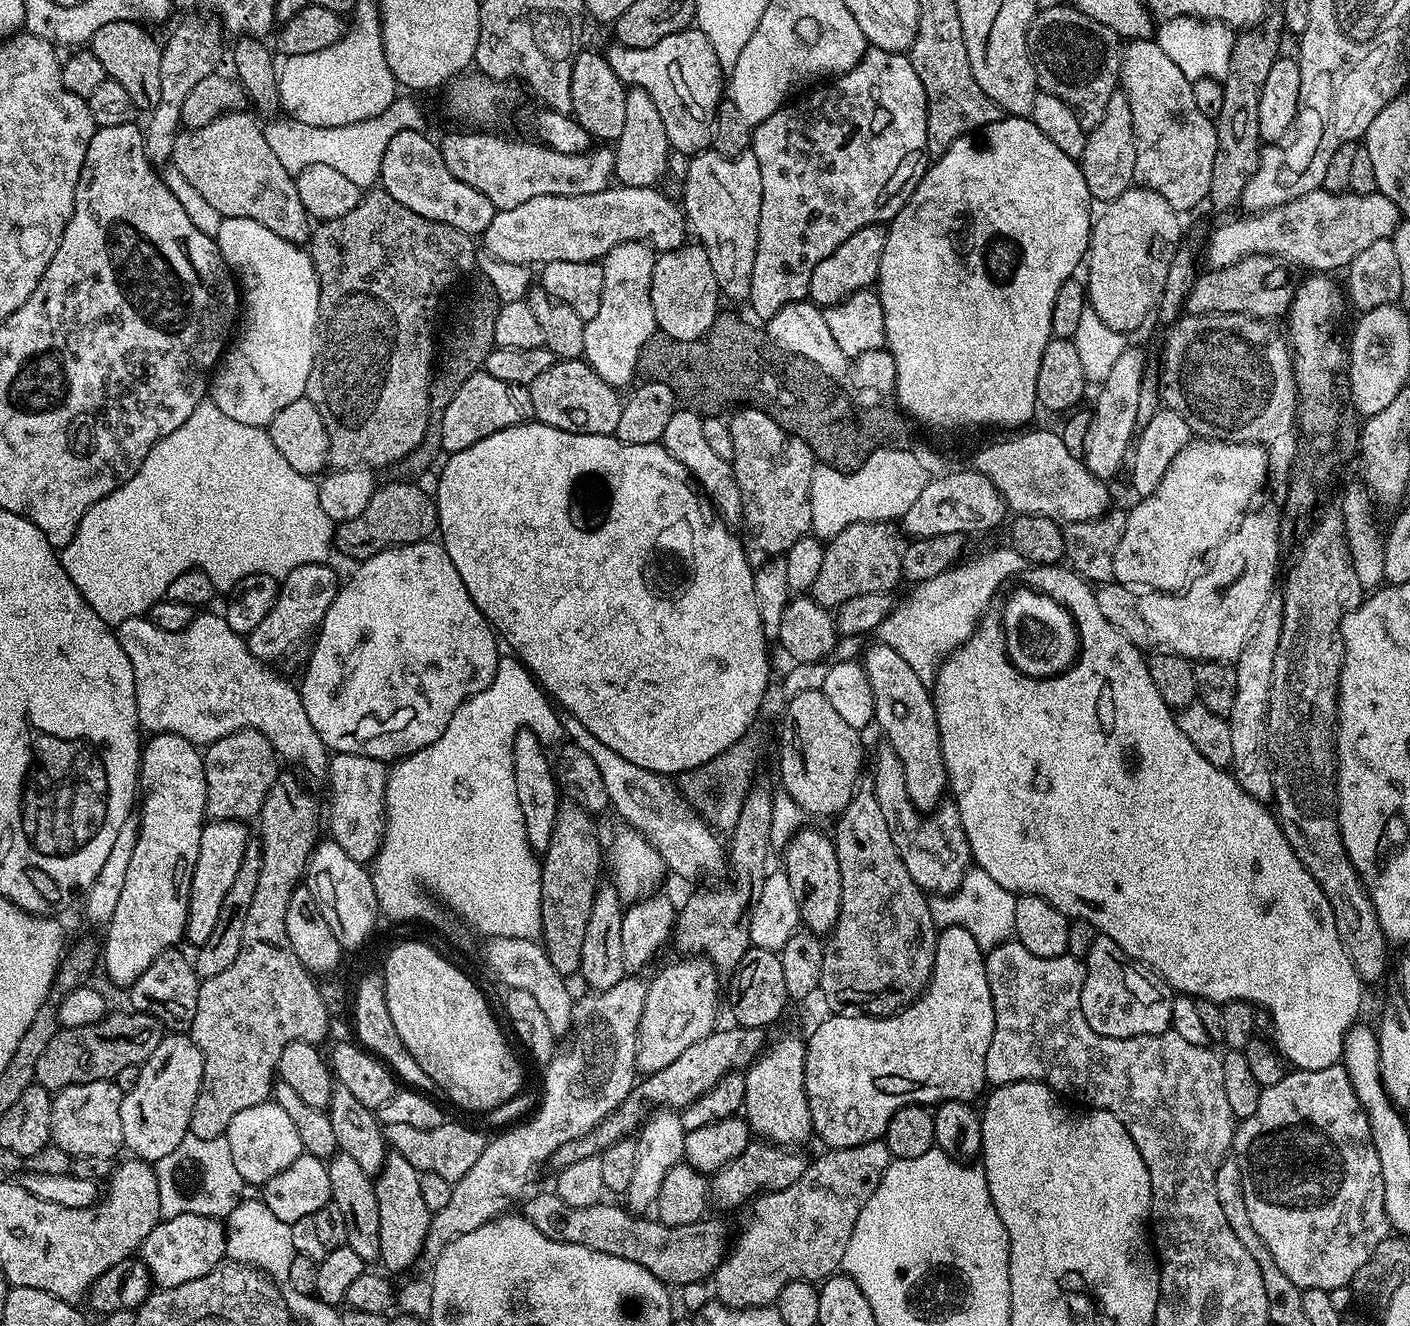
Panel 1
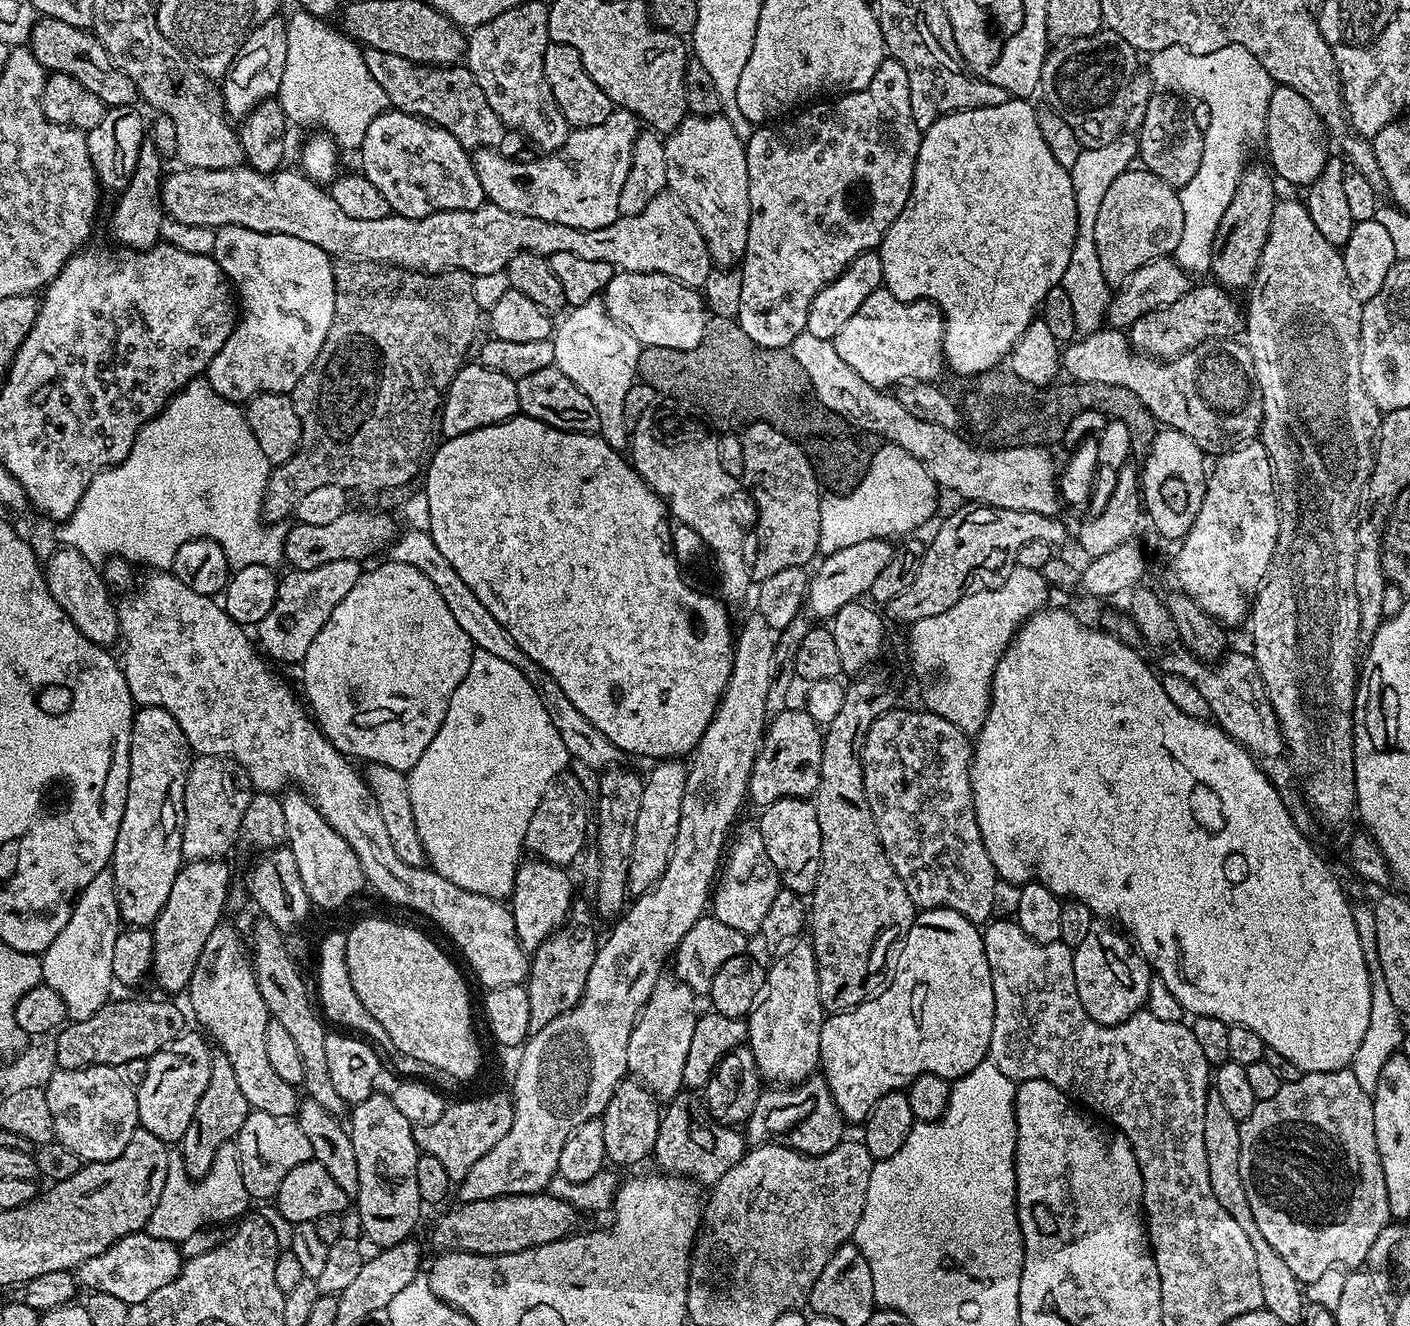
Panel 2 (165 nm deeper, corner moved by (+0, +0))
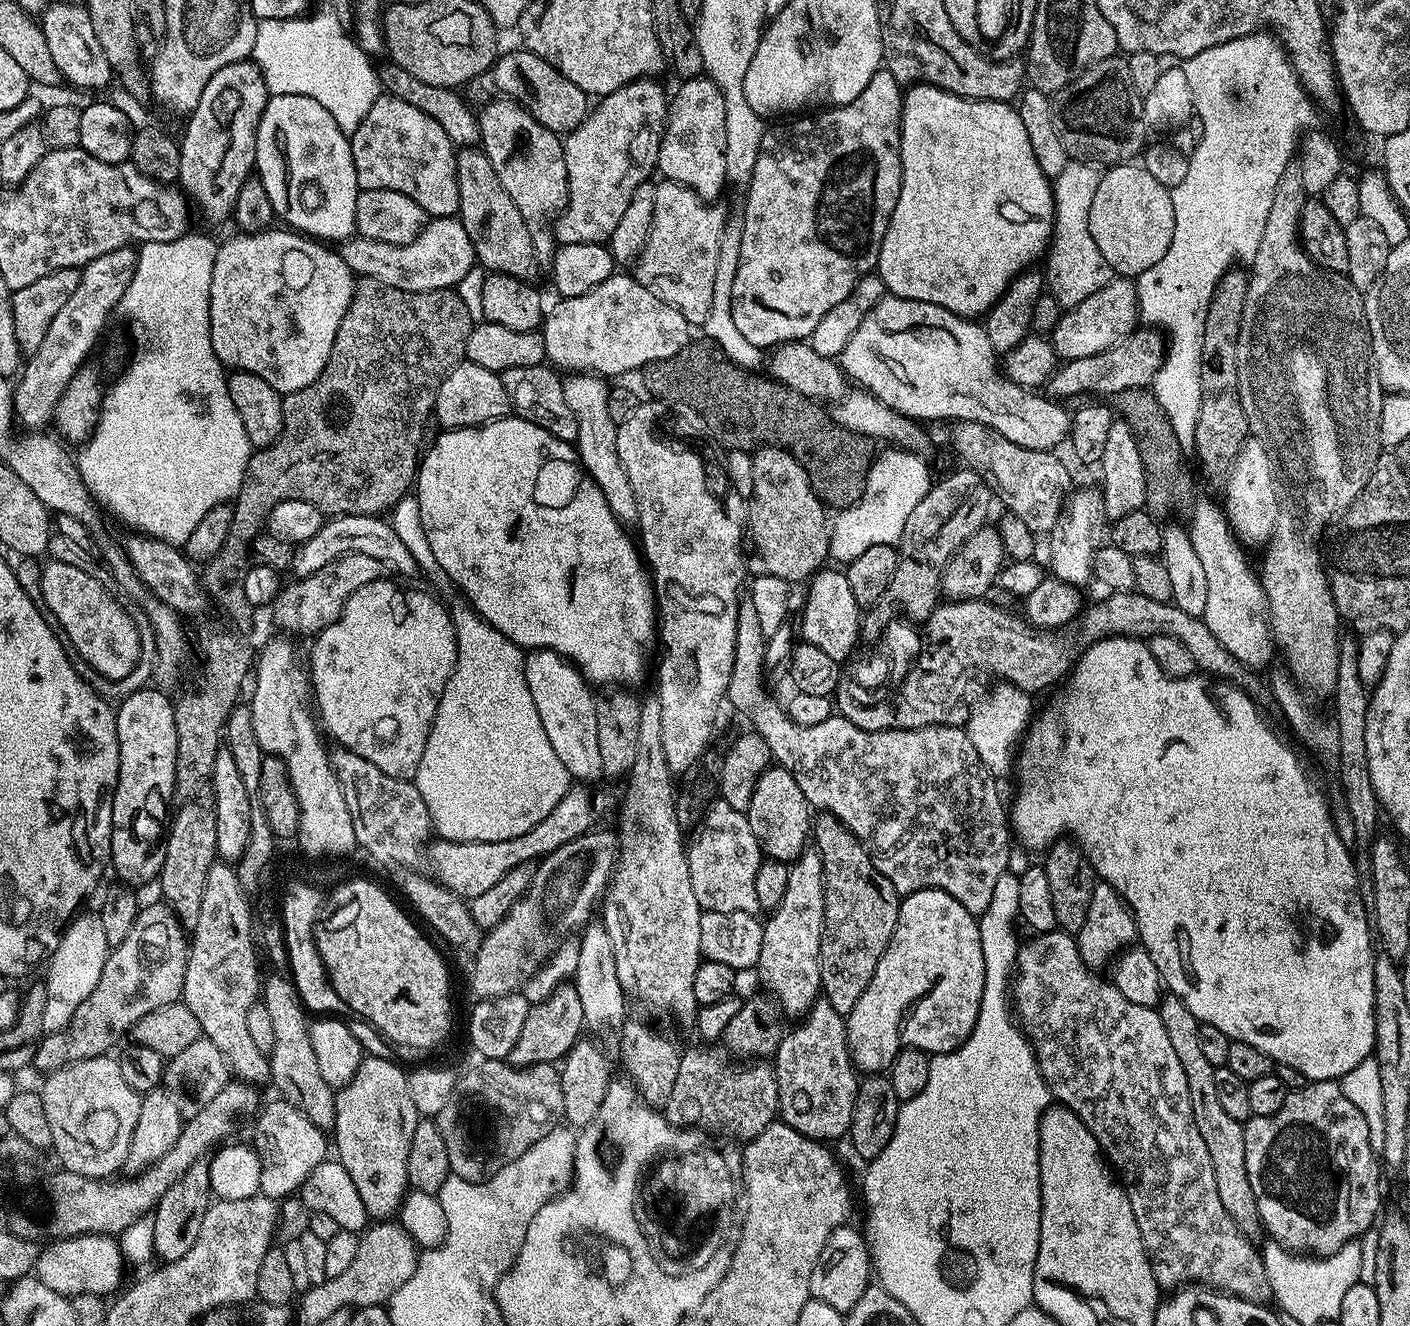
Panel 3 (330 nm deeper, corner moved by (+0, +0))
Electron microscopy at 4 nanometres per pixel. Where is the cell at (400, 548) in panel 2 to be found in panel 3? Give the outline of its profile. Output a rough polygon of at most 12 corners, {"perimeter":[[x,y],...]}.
{"perimeter":[[327,519],[297,547],[296,578],[352,553],[404,576],[419,571],[387,519]]}

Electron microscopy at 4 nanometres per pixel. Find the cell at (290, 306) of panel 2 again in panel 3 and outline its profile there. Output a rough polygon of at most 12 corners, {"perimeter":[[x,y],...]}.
{"perimeter":[[295,230],[217,247],[210,342],[276,392],[322,374],[358,280]]}

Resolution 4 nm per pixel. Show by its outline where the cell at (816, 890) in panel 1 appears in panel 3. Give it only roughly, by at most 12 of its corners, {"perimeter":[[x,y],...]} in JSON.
{"perimeter":[[779,766],[756,780],[746,813],[761,853],[797,860],[813,817]]}

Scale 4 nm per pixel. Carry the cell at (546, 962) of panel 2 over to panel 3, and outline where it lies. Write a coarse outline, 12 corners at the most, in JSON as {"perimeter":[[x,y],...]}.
{"perimeter":[[575,983],[531,1005],[507,1063],[563,1061],[586,1025]]}

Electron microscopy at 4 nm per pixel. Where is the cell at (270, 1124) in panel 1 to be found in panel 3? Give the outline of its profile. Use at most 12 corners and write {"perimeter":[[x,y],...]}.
{"perimeter":[[283,1098],[255,1117],[260,1192],[299,1193],[329,1155],[325,1129]]}

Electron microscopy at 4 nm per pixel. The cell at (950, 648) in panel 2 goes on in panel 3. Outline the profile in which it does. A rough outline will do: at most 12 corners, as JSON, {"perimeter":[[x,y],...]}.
{"perimeter":[[1007,682],[969,710],[964,729],[1002,780],[1031,723],[1031,693]]}

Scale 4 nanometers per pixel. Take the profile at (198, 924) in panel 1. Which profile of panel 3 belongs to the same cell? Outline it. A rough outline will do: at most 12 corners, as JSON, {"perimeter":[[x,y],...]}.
{"perimeter":[[145,903],[102,978],[41,1040],[47,1074],[111,1053],[184,995],[186,929]]}

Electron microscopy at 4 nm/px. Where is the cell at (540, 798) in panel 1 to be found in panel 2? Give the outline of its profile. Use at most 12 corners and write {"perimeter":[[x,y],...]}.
{"perimeter":[[521,861],[509,899],[515,932],[536,951],[571,912],[567,872]]}

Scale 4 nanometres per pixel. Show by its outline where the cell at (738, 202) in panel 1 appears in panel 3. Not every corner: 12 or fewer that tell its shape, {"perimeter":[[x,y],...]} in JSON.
{"perimeter":[[707,75],[671,93],[659,175],[719,201],[726,102]]}

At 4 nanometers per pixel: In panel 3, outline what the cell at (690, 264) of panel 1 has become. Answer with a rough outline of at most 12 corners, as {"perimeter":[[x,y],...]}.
{"perimeter":[[635,275],[557,299],[546,357],[568,374],[643,370],[690,326]]}

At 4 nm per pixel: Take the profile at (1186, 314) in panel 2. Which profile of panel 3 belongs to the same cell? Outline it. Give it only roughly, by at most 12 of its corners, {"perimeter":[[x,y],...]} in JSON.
{"perimeter":[[1141,327],[1102,354],[1063,361],[1047,395],[1148,388],[1165,341]]}

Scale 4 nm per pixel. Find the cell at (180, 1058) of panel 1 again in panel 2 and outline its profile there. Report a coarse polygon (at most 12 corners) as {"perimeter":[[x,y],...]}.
{"perimeter":[[186,1030],[148,1057],[139,1127],[169,1146],[210,1082],[213,1049]]}

